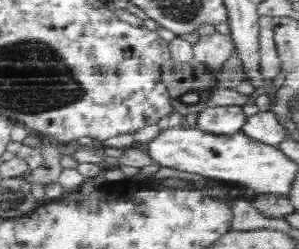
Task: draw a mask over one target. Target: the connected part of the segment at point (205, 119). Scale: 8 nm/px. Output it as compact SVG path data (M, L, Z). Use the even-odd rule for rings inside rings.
M214 105L197 111L195 128L216 135L241 132L246 116L240 106Z

